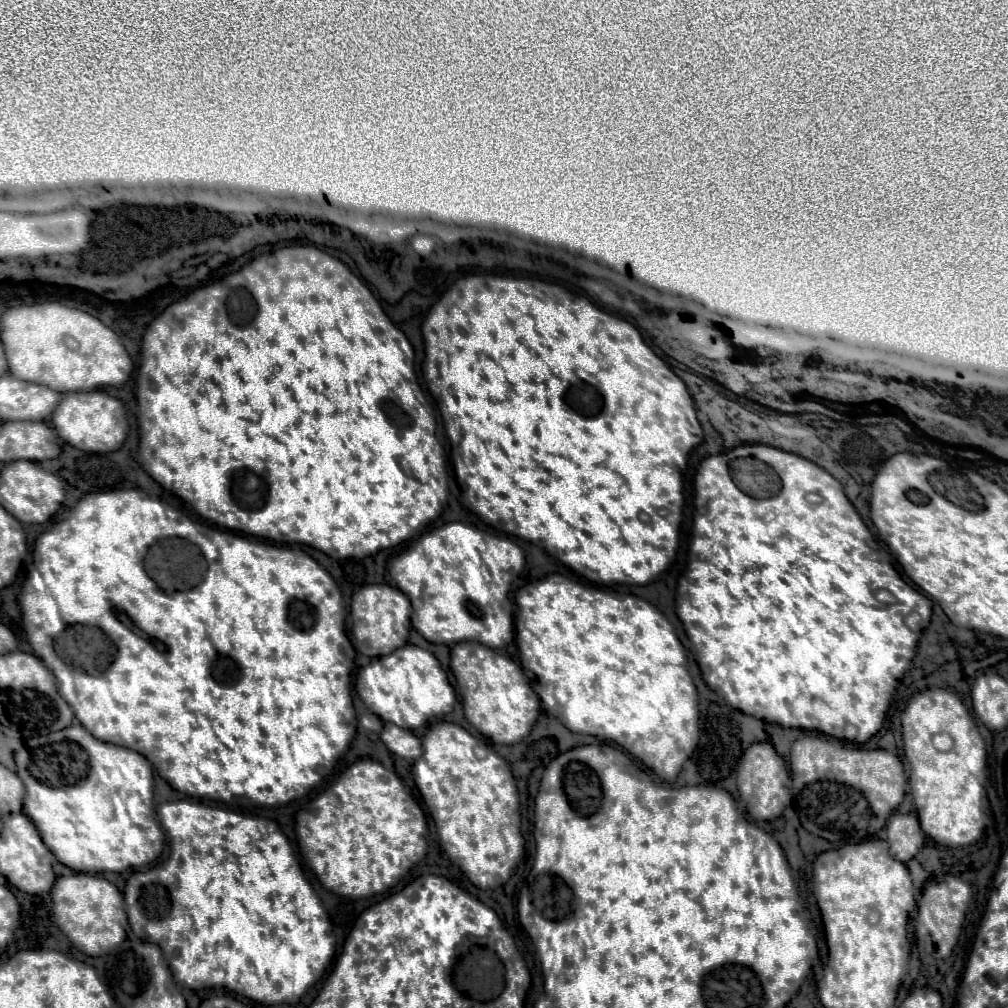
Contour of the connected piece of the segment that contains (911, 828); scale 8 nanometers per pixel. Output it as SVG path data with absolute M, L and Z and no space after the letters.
M914 812L910 814L892 814L886 822L886 834L890 844L890 854L900 860L908 862L916 856L920 846L924 844L924 834Z

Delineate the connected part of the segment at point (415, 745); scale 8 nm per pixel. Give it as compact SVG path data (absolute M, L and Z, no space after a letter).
M384 724L382 730L382 742L388 746L388 750L400 758L416 760L422 756L422 744L420 738L414 736L410 730L404 730L396 724Z

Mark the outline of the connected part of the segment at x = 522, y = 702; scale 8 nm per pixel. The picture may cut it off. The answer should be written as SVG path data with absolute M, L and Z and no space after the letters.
M458 642L450 650L450 670L456 678L466 720L496 744L516 744L526 738L540 714L540 698L530 688L522 668L480 642Z

